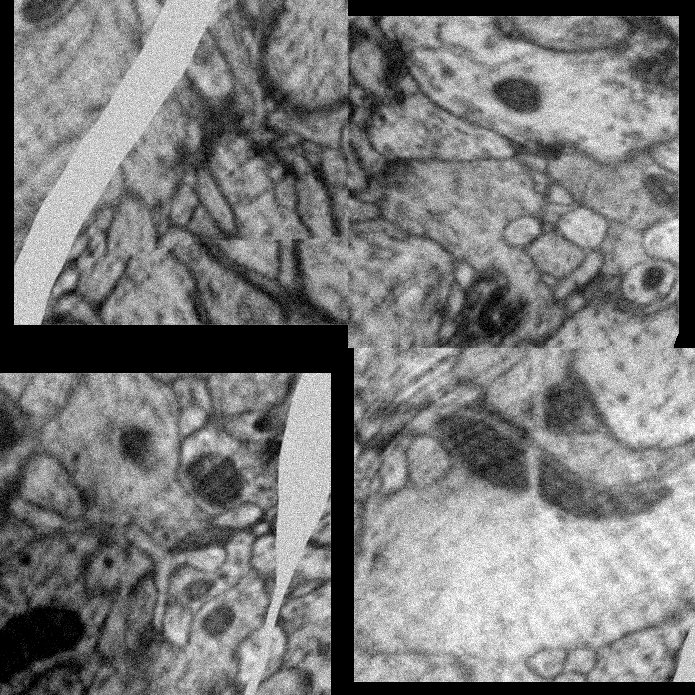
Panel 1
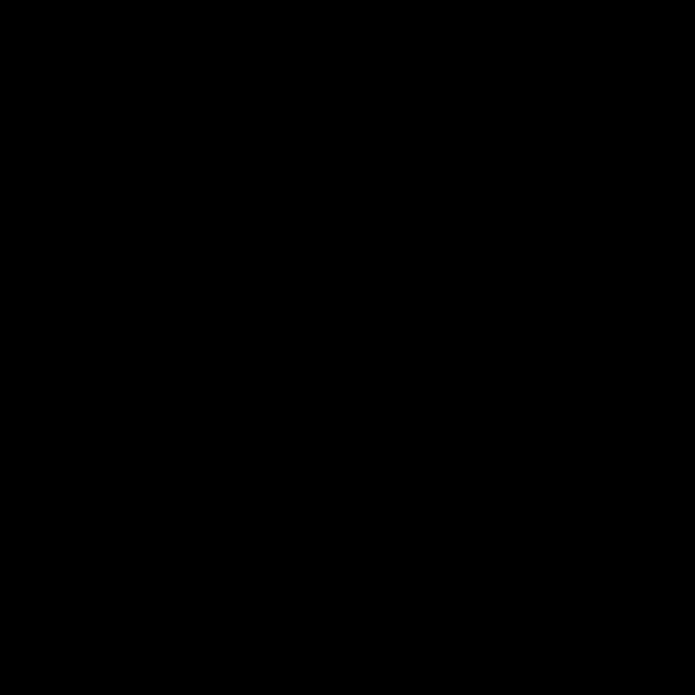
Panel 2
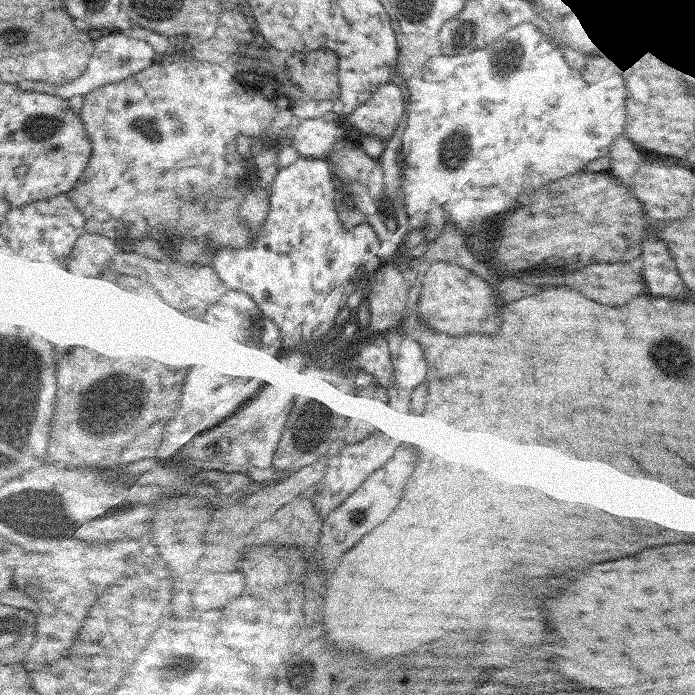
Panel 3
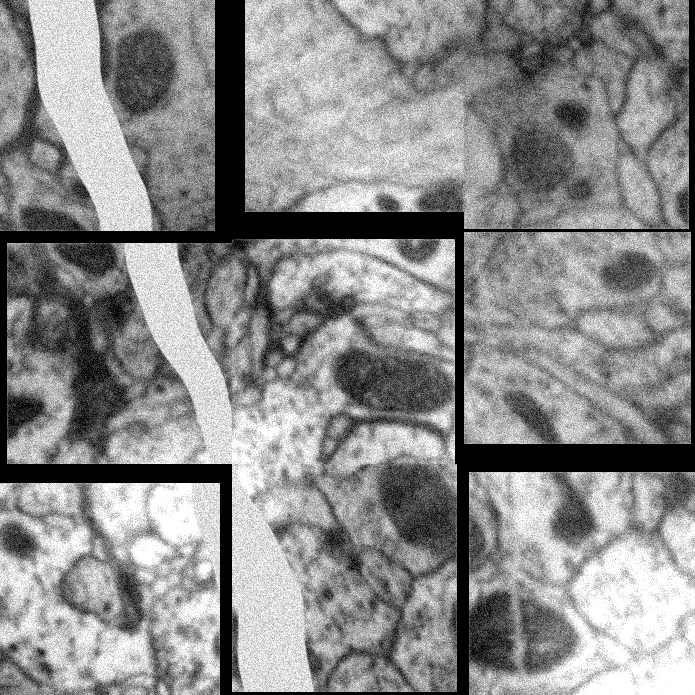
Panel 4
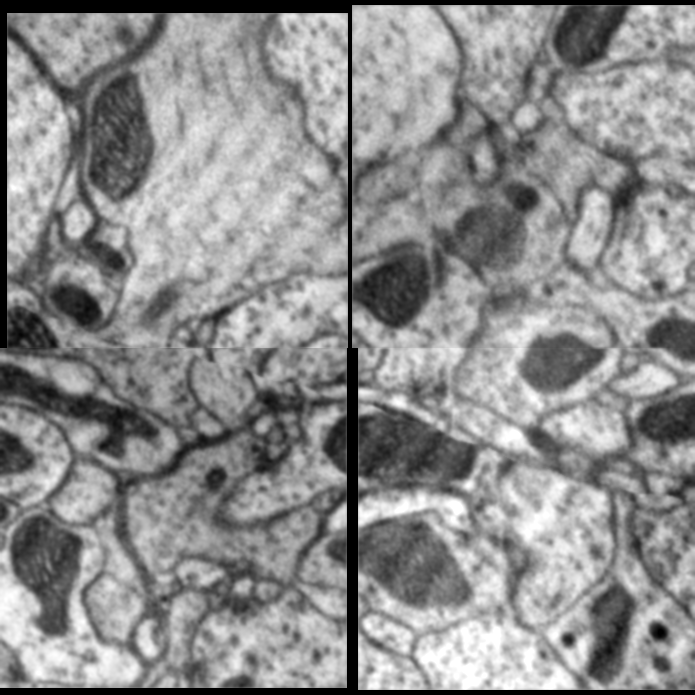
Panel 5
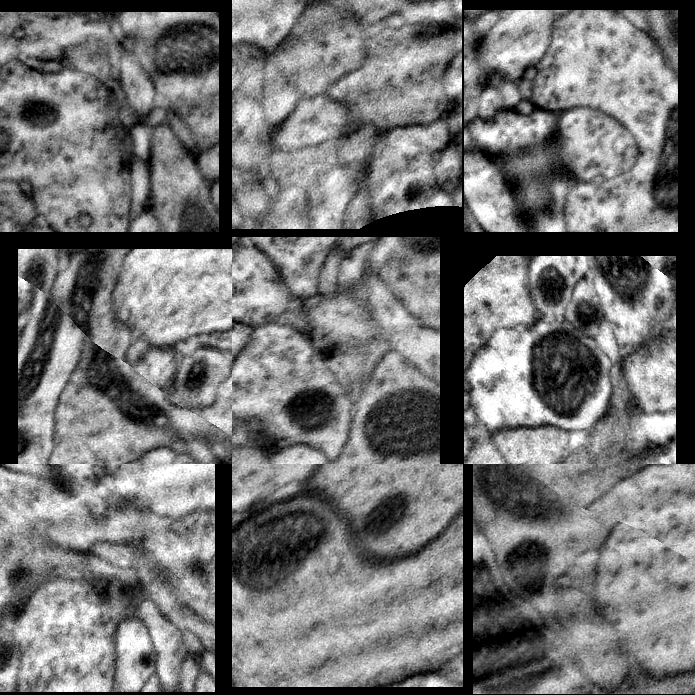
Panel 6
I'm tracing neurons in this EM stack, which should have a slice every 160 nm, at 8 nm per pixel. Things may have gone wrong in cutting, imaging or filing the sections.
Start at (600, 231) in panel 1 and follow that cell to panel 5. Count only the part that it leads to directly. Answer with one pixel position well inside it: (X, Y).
(89, 488)

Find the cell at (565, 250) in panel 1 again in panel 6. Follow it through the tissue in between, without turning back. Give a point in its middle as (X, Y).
(540, 447)

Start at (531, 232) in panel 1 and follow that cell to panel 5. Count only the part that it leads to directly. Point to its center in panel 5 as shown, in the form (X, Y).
(200, 574)

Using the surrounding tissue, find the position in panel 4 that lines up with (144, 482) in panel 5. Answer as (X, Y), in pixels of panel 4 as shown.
(129, 448)

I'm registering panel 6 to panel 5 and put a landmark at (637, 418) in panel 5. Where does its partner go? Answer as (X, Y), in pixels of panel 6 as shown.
(165, 669)

